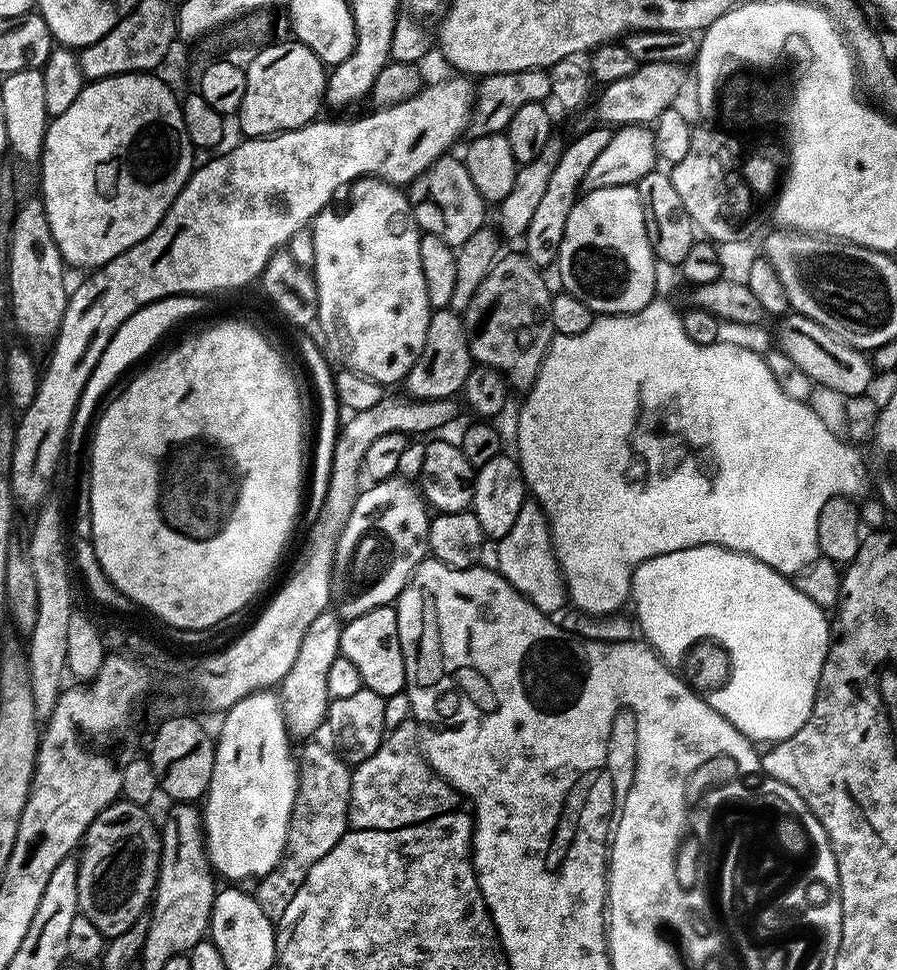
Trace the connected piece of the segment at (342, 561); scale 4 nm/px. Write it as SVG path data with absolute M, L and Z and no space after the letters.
M399 475L377 480L365 487L356 497L352 514L346 522L345 530L337 542L335 579L344 584L368 584L361 592L352 592L345 598L349 617L369 612L371 608L382 608L400 599L401 592L411 580L416 567L429 555L428 522L430 519L426 501L411 479Z

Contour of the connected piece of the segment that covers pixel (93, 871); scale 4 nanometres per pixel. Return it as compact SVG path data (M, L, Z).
M120 798L106 806L84 831L78 852L79 915L90 918L106 938L130 930L149 907L156 891L156 875L160 872L160 832L148 817L149 809Z

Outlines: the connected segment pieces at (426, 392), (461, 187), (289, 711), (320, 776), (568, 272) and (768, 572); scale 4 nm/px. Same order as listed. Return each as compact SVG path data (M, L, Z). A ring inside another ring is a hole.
M436 310L429 315L426 342L420 351L420 357L404 377L402 388L413 401L448 400L464 387L466 378L474 366L468 349L468 339L464 333L463 319L451 310Z
M445 154L433 162L425 172L416 177L407 189L408 203L412 205L412 216L421 233L442 238L442 242L459 246L480 228L485 227L484 208L486 201L478 194L463 159Z
M329 610L318 614L314 622L310 622L310 630L306 630L306 638L302 638L302 646L298 646L298 658L294 658L294 666L285 674L278 685L278 695L282 701L284 720L288 723L293 737L308 736L324 723L328 712L330 697L326 690L326 678L330 675L330 666L340 657L340 639L345 621L339 620Z
M308 744L304 753L299 753L300 789L292 807L290 826L286 834L284 857L286 864L278 864L270 874L259 877L254 888L258 906L262 906L262 914L274 922L280 921L286 912L286 906L294 900L294 894L308 877L310 862L318 862L318 858L326 858L330 850L349 831L348 807L350 806L350 786L352 785L352 768L344 759L337 756L331 748L320 744Z
M628 184L585 191L566 218L559 264L559 287L586 302L594 314L625 316L645 308L657 295L658 261L646 230L639 187Z
M703 544L697 548L674 550L670 554L655 556L639 564L635 574L632 575L630 600L633 605L636 603L634 620L643 639L667 665L671 660L676 660L676 656L680 656L680 652L684 652L684 648L688 648L688 644L692 644L692 640L696 640L696 636L716 636L716 640L724 640L724 644L728 644L728 648L732 648L732 664L736 664L736 672L732 672L732 684L728 684L728 688L724 688L724 696L720 696L720 700L712 700L708 704L714 710L718 710L718 714L722 714L722 718L726 718L730 724L733 724L737 732L741 732L753 742L759 742L759 740L775 742L790 738L794 734L798 734L798 730L802 730L806 718L810 718L810 710L814 706L814 698L816 697L816 687L820 681L824 659L828 653L830 620L829 617L824 617L827 616L825 609L820 608L802 590L796 588L795 583L789 577L782 575L781 572L776 572L770 566L766 566L766 562L747 556L745 552L719 548L717 544Z

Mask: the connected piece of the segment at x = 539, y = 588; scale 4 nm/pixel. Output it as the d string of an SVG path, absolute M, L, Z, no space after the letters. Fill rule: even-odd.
M526 500L518 512L517 521L509 533L497 541L497 545L498 570L504 579L511 582L540 612L556 614L564 600L566 602L567 589L552 548L551 532L543 508L534 500Z

